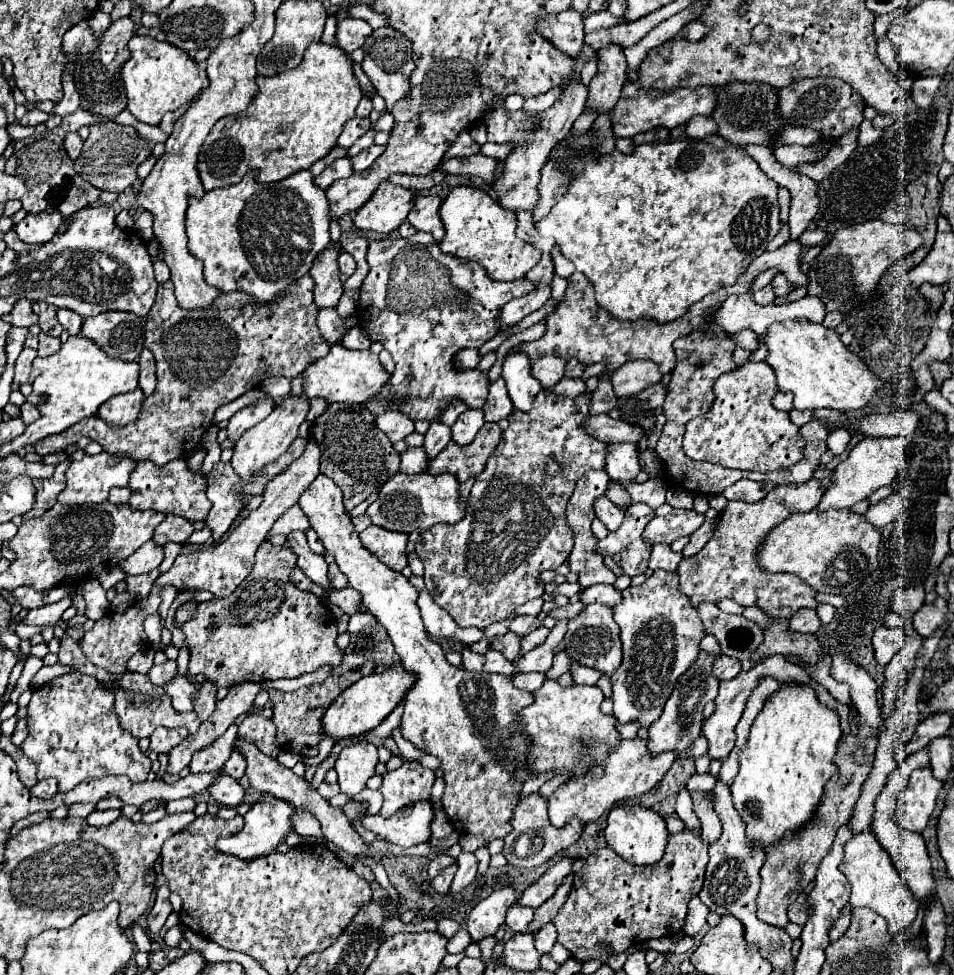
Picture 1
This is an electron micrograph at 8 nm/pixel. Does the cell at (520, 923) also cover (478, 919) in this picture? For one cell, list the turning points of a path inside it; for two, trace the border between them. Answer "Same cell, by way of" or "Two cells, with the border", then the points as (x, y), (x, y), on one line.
Two cells, with the border (504, 924), (509, 908), (515, 903)

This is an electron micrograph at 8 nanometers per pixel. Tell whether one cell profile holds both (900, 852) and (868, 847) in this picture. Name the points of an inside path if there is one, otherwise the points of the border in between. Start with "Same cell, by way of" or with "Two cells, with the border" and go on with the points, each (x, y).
Two cells, with the border (870, 829), (877, 837), (877, 840), (883, 845), (883, 848), (891, 855), (901, 878), (911, 889), (913, 896), (916, 896), (921, 908)

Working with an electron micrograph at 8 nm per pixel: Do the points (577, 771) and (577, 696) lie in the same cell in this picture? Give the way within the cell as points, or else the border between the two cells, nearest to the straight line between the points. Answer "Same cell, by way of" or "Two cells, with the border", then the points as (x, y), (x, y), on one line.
Same cell, by way of (571, 733)

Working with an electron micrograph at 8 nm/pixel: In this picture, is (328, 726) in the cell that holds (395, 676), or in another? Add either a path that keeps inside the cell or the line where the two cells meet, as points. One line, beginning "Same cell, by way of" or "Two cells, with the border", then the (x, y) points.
Same cell, by way of (340, 727)

